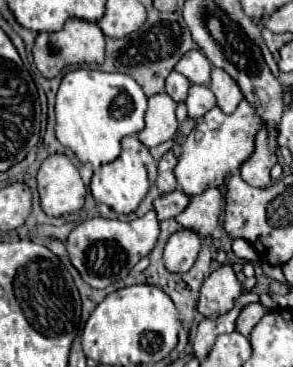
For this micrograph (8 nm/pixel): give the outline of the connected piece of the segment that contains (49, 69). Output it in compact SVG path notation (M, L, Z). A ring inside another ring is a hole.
M69 18L59 32L41 32L33 46L33 62L45 78L55 78L71 64L101 64L105 60L105 34L95 22Z

